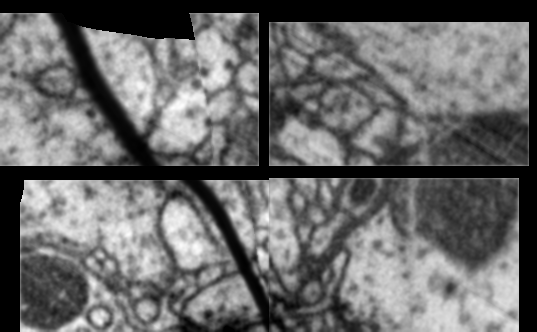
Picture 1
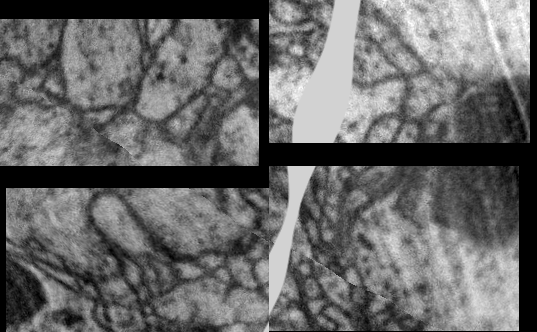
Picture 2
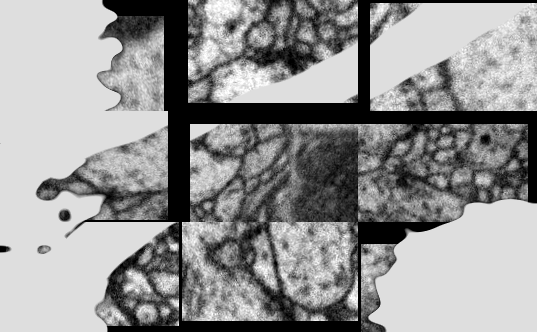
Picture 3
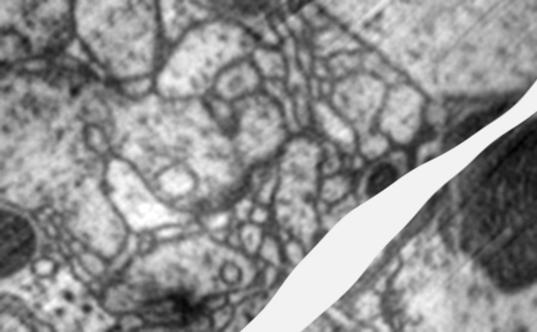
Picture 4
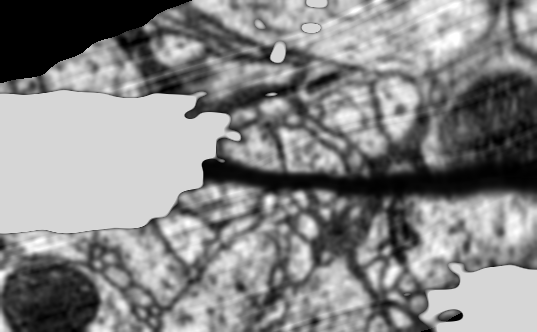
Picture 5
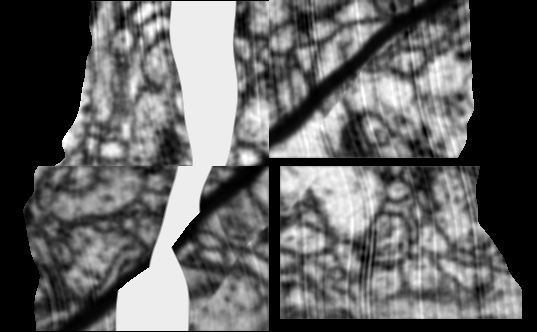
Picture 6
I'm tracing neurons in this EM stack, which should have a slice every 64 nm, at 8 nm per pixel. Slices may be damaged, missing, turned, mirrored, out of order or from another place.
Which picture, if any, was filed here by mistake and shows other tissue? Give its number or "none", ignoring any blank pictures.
none

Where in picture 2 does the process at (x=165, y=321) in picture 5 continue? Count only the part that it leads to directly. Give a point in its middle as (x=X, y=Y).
(x=206, y=305)

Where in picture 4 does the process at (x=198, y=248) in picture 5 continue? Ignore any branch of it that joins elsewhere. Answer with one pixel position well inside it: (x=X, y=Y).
(x=131, y=196)

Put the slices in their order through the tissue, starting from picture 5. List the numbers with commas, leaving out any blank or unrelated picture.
5, 4, 1, 2, 3, 6

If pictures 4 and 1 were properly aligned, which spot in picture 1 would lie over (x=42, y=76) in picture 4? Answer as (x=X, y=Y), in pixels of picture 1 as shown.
(x=81, y=107)

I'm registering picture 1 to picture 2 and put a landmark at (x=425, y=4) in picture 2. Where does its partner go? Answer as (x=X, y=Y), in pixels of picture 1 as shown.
(x=414, y=42)

